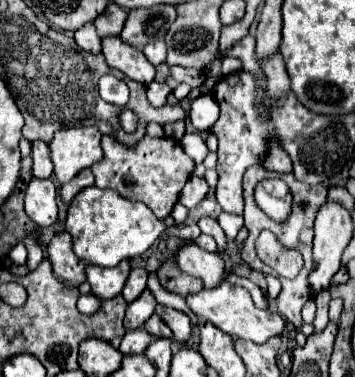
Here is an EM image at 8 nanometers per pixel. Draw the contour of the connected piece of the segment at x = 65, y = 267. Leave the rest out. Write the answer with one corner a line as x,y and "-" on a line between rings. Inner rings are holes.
60,232
56,234
50,244
48,244
48,260
52,264
54,274
66,282
68,286
78,288
86,276
84,276
84,262
78,260
78,256
74,256
72,248
70,248
70,234
68,232

